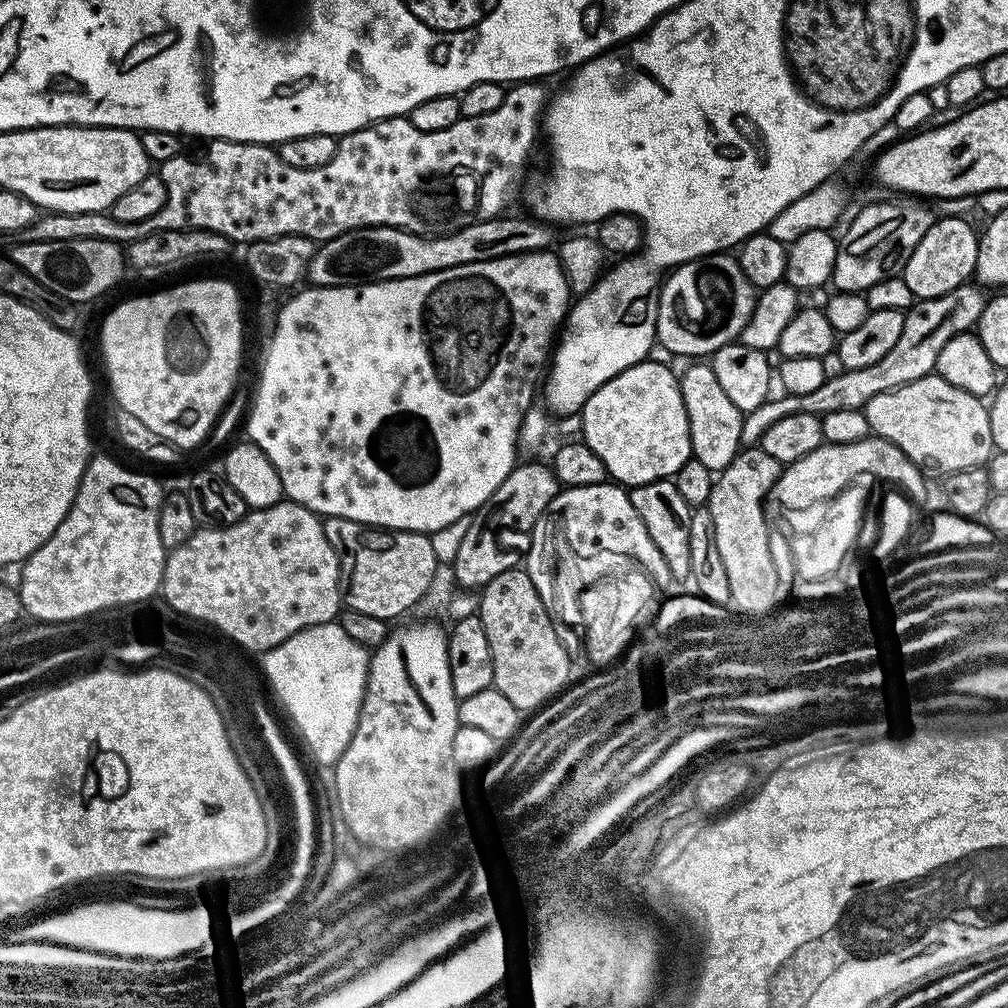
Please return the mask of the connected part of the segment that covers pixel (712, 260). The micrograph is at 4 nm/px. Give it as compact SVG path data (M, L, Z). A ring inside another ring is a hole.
M717 254L714 256L702 256L699 260L691 260L678 268L673 268L667 273L666 279L663 281L660 289L660 301L656 307L656 338L667 350L672 352L673 357L692 356L688 358L708 358L713 352L716 352L722 346L733 343L739 337L740 332L746 326L746 322L750 318L750 314L756 305L758 295L757 289L753 288L752 283L746 278L746 274L742 274L739 259L733 258L728 254Z

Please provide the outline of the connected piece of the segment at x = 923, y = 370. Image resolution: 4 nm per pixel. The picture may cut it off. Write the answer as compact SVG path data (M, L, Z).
M969 282L942 294L938 298L916 300L912 307L904 313L904 325L898 342L887 352L881 361L872 366L845 369L837 378L824 380L813 393L804 395L781 395L782 398L770 398L757 410L745 415L742 436L743 447L755 447L766 430L779 418L789 417L794 413L814 413L824 415L830 410L863 409L870 398L890 389L900 388L912 381L931 375L935 371L938 354L942 354L942 346L950 342L958 334L975 329L986 303L985 289Z

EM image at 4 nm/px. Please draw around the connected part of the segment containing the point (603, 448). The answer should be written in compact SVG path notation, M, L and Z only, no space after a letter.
M650 359L643 360L641 364L630 366L626 370L622 370L622 374L610 378L610 382L606 382L601 388L594 390L594 394L590 394L590 398L584 403L582 415L579 417L579 420L581 419L580 428L584 431L583 443L588 444L590 450L594 450L594 454L598 454L598 458L602 458L609 477L621 486L635 486L646 482L654 482L655 480L667 480L675 477L676 472L682 470L684 463L693 459L692 443L690 442L690 422L686 418L686 406L682 402L680 381L677 373L675 371L672 373L670 369L672 368L668 364L660 364L658 361Z

